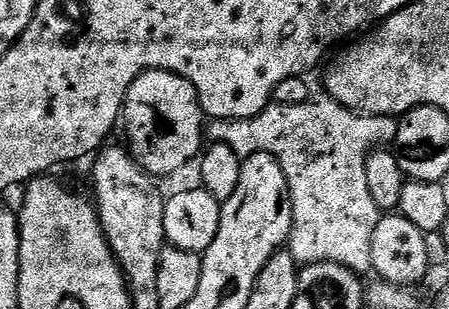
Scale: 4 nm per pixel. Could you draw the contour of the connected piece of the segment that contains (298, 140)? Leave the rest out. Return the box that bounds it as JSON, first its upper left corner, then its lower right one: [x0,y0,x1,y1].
[207,94,398,274]

